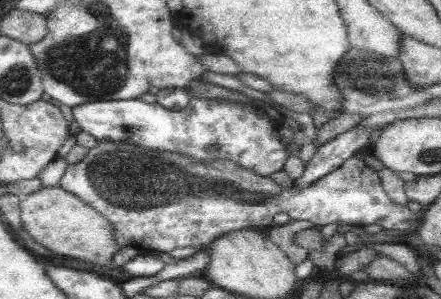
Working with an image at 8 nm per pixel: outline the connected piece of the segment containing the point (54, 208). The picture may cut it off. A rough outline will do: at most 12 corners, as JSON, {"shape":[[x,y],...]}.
{"shape":[[57,186],[19,199],[20,224],[59,256],[105,266],[112,228]]}

